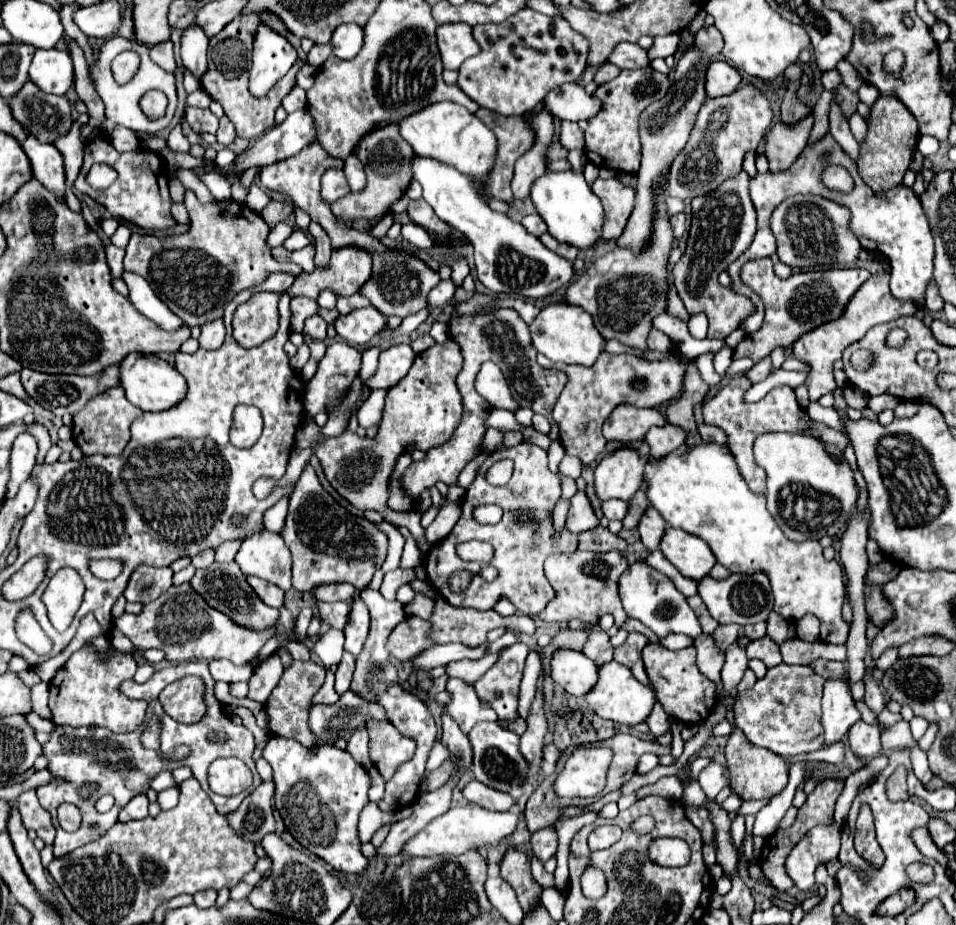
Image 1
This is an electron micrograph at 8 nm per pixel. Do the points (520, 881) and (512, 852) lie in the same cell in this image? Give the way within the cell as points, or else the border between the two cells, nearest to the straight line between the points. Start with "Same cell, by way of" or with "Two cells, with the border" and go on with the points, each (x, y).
Same cell, by way of (512, 867)

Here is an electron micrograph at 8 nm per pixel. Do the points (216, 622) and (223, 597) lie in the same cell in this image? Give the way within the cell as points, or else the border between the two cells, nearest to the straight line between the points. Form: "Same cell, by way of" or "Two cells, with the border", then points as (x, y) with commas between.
Two cells, with the border (190, 582), (191, 587), (205, 599), (207, 605), (229, 616), (234, 622), (238, 622), (242, 626), (257, 630), (258, 632), (275, 629)

